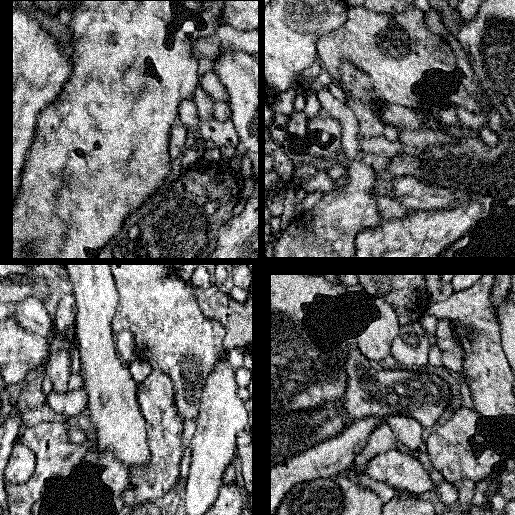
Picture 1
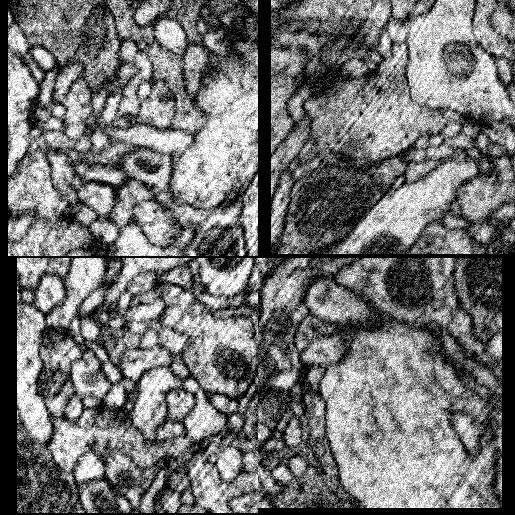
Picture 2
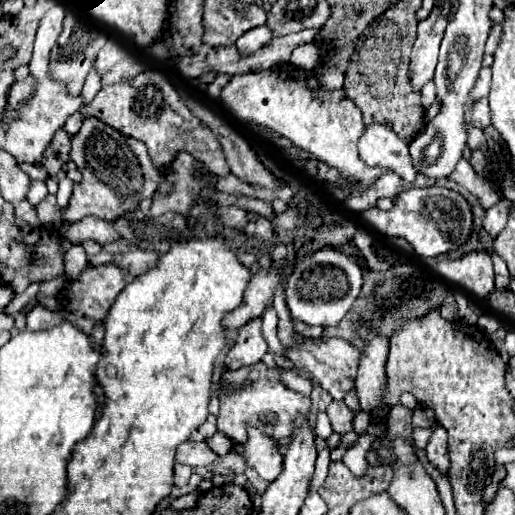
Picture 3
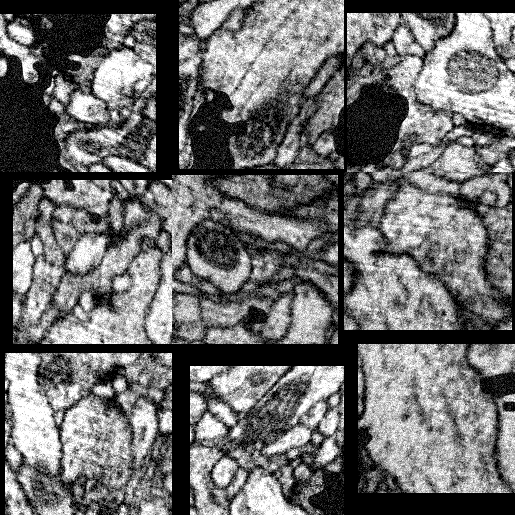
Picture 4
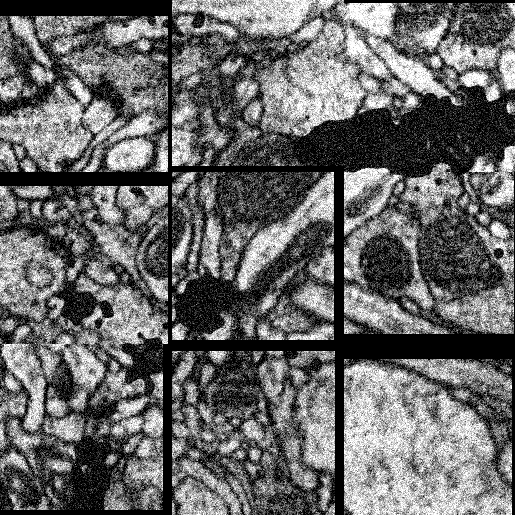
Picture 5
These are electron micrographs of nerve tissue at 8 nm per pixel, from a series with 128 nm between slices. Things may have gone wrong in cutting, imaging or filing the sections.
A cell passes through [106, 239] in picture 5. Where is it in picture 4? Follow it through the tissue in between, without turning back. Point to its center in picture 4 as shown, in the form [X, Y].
[165, 202]

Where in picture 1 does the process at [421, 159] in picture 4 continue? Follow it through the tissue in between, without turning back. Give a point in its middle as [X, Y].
[368, 145]

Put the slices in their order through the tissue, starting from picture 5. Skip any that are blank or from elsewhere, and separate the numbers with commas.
5, 2, 4, 1, 3

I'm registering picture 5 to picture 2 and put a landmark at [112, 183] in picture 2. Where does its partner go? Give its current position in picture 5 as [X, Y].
[66, 203]

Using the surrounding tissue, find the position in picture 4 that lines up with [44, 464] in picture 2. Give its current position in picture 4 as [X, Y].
[43, 450]

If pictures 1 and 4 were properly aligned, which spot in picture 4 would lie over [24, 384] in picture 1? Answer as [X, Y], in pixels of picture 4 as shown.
[234, 411]

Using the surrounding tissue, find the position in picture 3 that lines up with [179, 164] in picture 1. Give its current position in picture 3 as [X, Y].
[183, 491]

